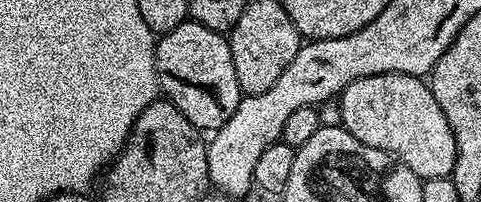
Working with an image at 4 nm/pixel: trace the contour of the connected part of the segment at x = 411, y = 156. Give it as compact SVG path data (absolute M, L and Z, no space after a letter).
M374 74L360 78L346 86L338 98L341 126L352 133L361 143L388 152L394 158L408 165L419 179L447 179L454 171L458 153L455 133L448 123L444 111L436 102L429 84L419 76L410 74Z

